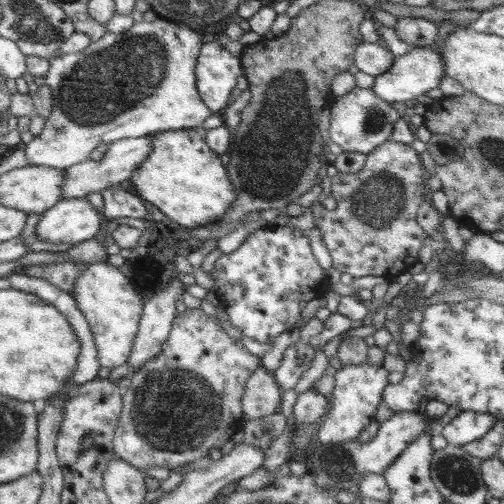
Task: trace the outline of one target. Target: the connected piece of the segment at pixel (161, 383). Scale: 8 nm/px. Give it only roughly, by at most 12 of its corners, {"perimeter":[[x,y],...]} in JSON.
{"perimeter":[[201,307],[128,380],[113,438],[140,471],[244,427],[261,358]]}

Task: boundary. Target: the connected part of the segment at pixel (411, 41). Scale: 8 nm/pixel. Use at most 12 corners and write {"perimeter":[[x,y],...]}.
{"perimeter":[[416,17],[398,18],[397,38],[410,48],[431,46],[436,24]]}

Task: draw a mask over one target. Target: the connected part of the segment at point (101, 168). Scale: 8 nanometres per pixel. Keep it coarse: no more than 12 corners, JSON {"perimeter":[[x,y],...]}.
{"perimeter":[[150,136],[112,141],[94,161],[66,169],[62,199],[85,198],[130,178]]}

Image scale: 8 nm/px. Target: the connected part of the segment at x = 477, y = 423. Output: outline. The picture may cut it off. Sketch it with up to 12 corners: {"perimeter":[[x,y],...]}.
{"perimeter":[[461,411],[438,430],[462,446],[482,438],[494,421],[488,412]]}

